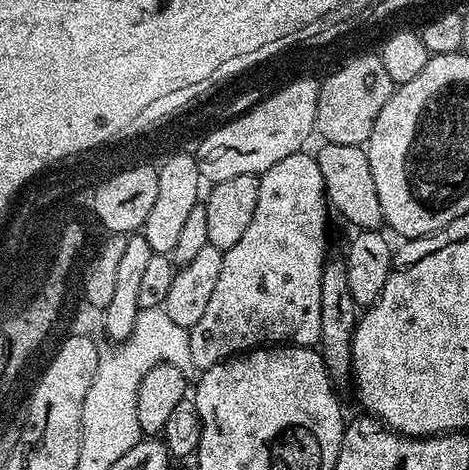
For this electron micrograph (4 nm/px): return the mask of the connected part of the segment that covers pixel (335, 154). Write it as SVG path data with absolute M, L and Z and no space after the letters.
M323 142L313 157L317 168L321 168L321 180L325 184L327 200L332 211L335 210L360 231L378 231L384 225L381 200L377 200L377 187L373 185L373 172L369 172L369 156L363 146L353 144L333 144Z

